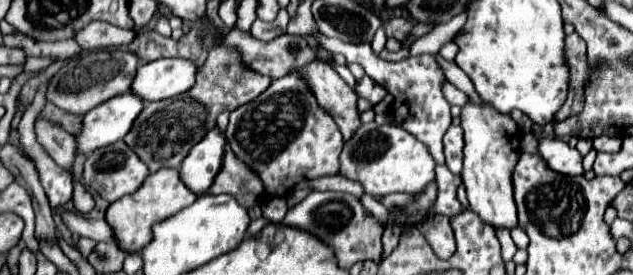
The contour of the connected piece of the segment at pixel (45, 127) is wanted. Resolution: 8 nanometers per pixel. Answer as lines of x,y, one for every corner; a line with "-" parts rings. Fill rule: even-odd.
36,120
36,134
38,134
38,142
46,146
46,152
54,158
54,162
60,168
72,172
76,160
74,136
66,134
64,130
58,130
58,126
50,126
50,122
38,122
38,120

